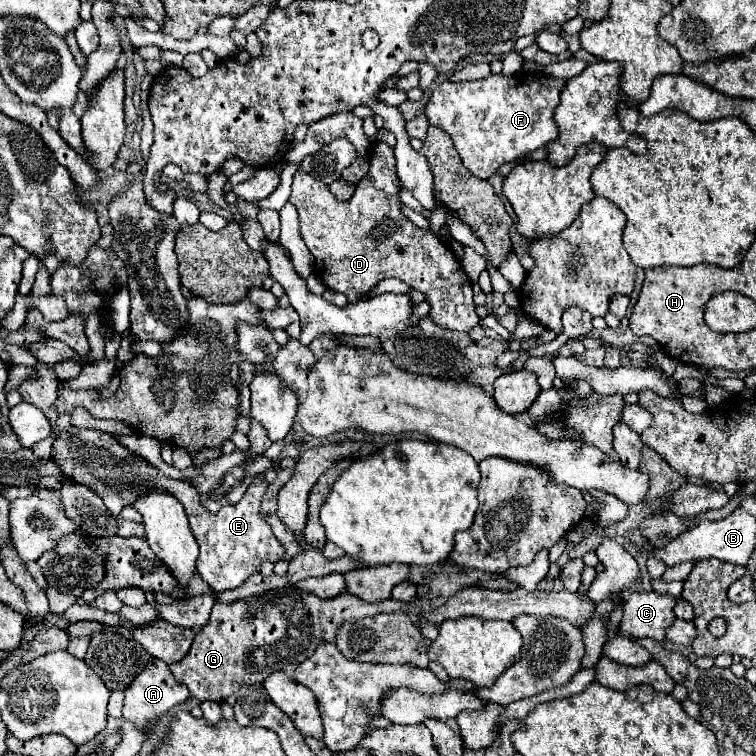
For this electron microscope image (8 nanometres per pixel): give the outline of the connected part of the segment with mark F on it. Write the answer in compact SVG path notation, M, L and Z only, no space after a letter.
M521 71L514 76L504 76L504 74L492 74L484 80L474 80L474 82L442 82L434 94L430 96L426 104L426 116L428 122L434 126L440 126L446 130L462 158L462 164L478 178L490 178L496 174L496 170L512 162L514 158L526 156L544 144L552 142L558 136L558 128L554 124L554 108L556 102L560 102L560 90L564 88L564 80L550 78L542 72Z

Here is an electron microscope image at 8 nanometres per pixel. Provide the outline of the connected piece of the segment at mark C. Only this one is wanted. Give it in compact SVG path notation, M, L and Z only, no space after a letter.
M654 590L632 592L632 596L624 602L624 616L620 622L622 632L632 638L652 638L662 642L664 630L676 618L676 600L678 598L670 594L658 594Z

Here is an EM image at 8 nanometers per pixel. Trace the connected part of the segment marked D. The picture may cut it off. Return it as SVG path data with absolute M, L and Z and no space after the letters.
M386 142L372 146L370 170L356 184L350 200L336 200L326 184L298 170L294 174L290 202L298 208L300 236L314 256L316 276L330 290L344 294L348 302L368 298L370 290L386 278L400 278L414 290L426 294L426 300L432 304L430 316L438 320L440 326L468 332L472 326L480 324L472 302L472 284L454 250L436 234L424 232L404 216L396 156L394 148Z

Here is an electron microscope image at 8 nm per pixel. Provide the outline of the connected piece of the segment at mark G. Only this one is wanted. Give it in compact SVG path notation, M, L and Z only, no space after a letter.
M284 586L284 588L270 590L266 594L248 596L248 598L230 602L230 604L218 602L218 604L214 604L206 626L194 636L194 642L192 642L188 654L180 662L170 664L170 672L176 676L178 682L188 686L190 696L194 696L196 700L224 702L228 696L238 696L238 690L246 684L262 684L264 678L268 674L272 674L274 670L286 670L288 674L294 676L294 670L300 666L300 662L304 662L308 656L312 656L312 652L322 642L336 644L336 634L338 634L338 628L342 626L342 622L362 620L366 616L376 616L382 612L404 612L414 622L414 626L420 628L420 622L418 622L420 608L416 606L416 602L396 602L390 598L390 600L372 604L372 602L360 600L358 596L352 596L350 592L342 592L334 598L324 600L324 598L318 598L296 586Z

